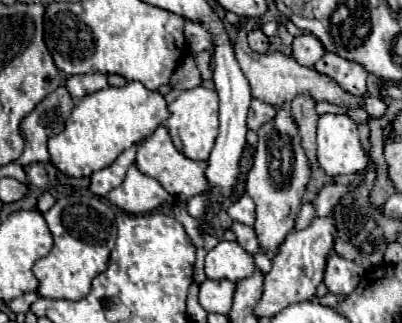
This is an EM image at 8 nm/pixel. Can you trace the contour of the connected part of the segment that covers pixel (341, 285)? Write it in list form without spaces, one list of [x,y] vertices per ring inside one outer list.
[[[334,252],[330,254],[328,266],[324,272],[324,284],[330,294],[350,294],[360,284],[362,276],[364,276],[364,270],[360,266],[356,266],[354,262]]]

